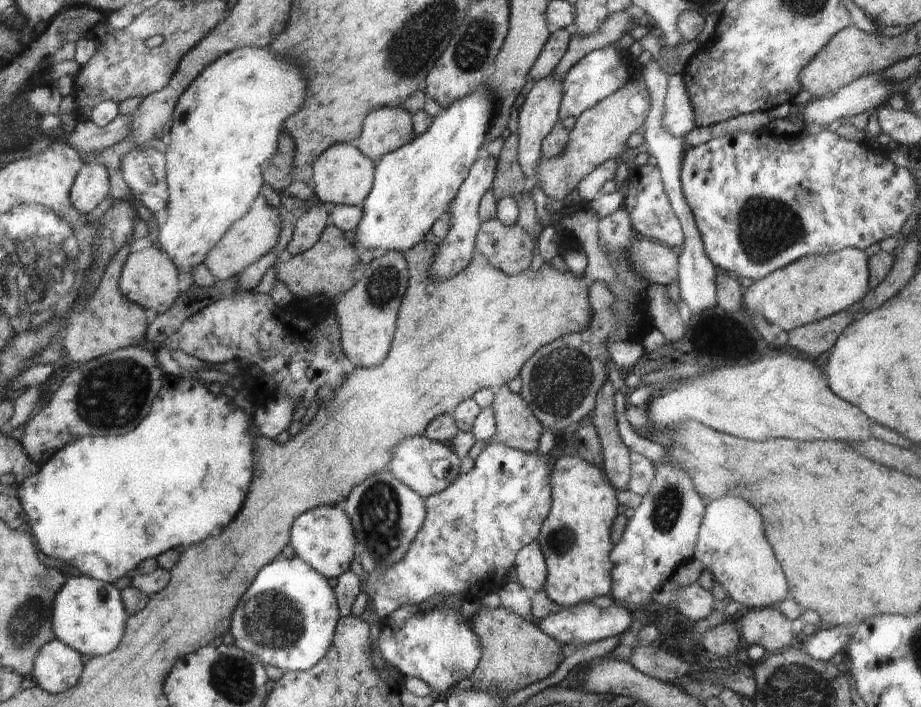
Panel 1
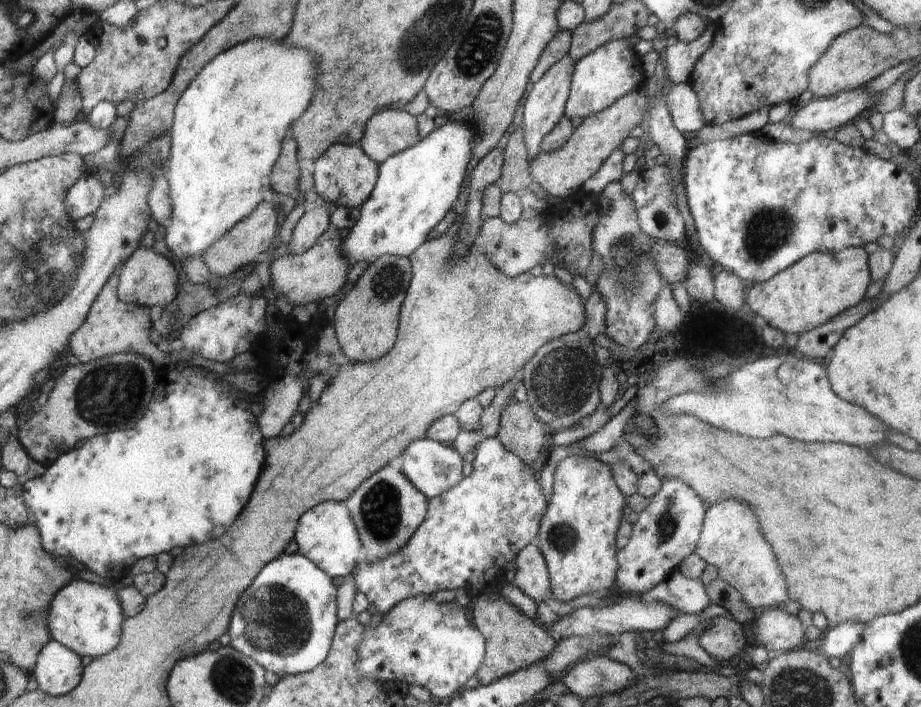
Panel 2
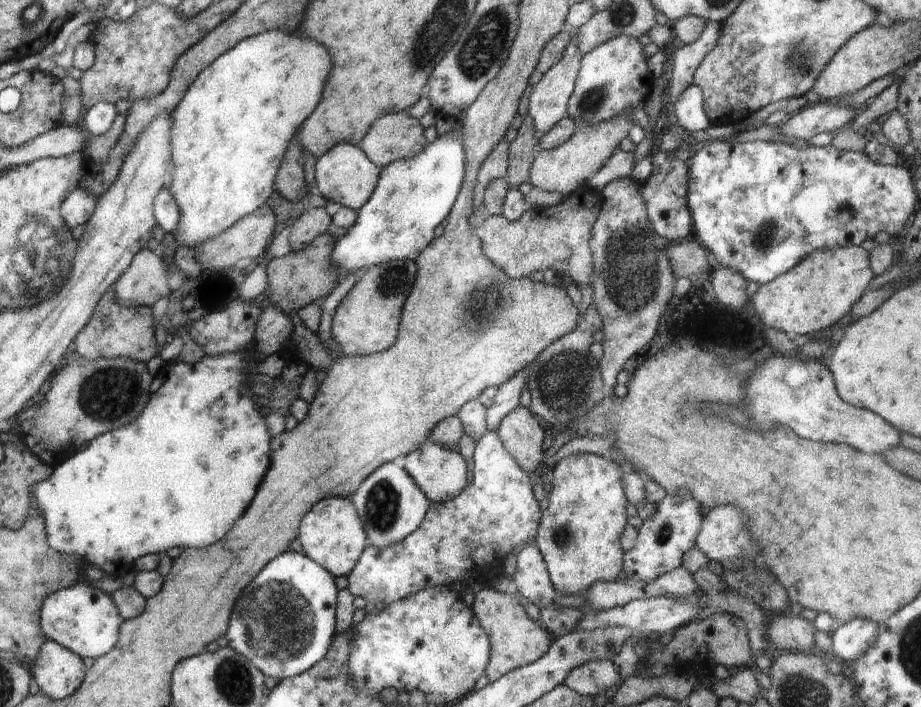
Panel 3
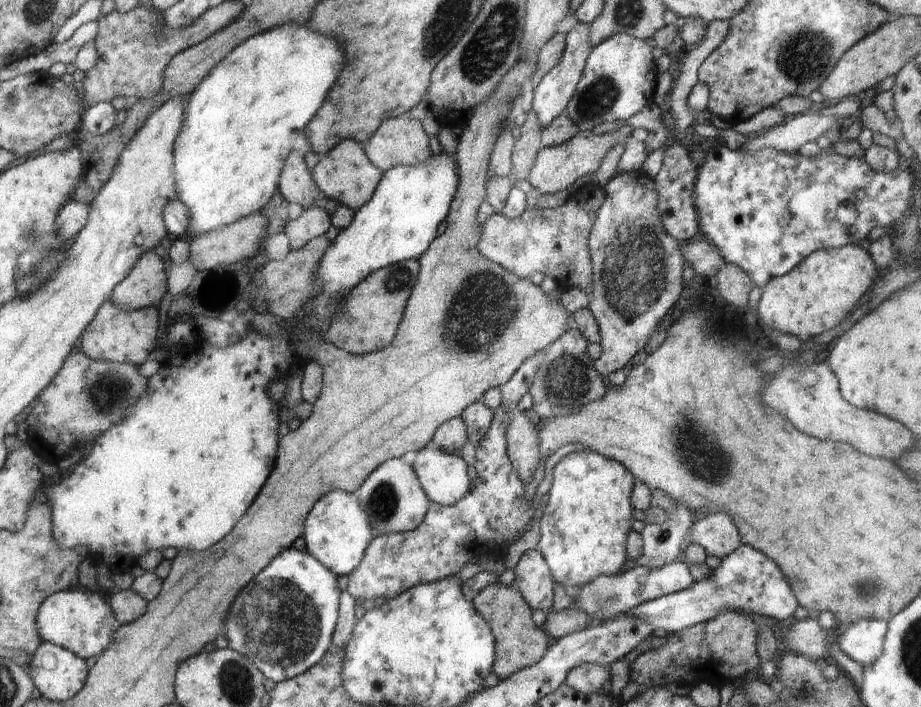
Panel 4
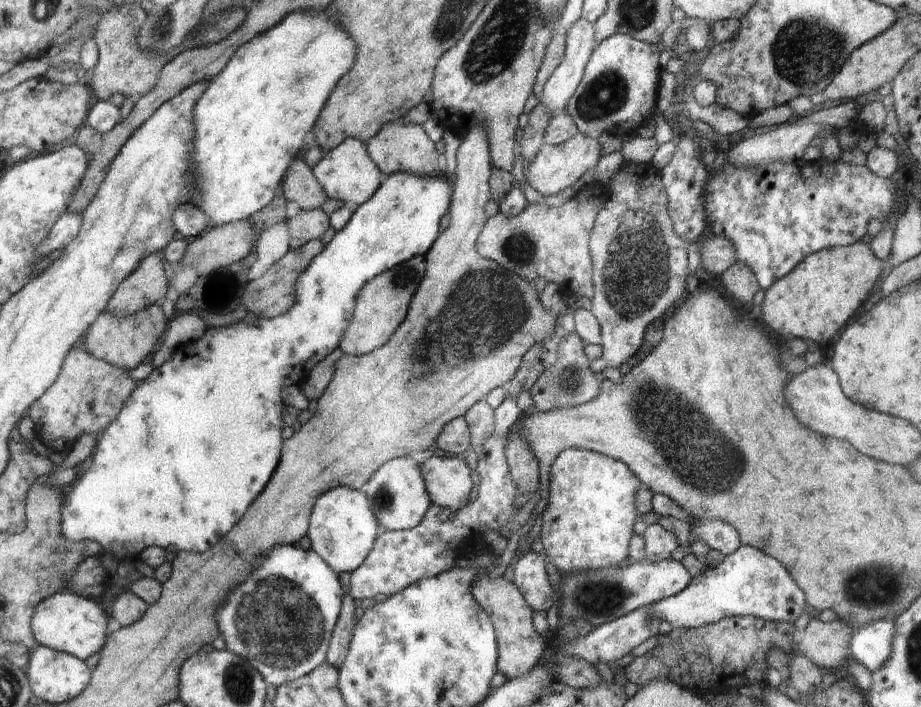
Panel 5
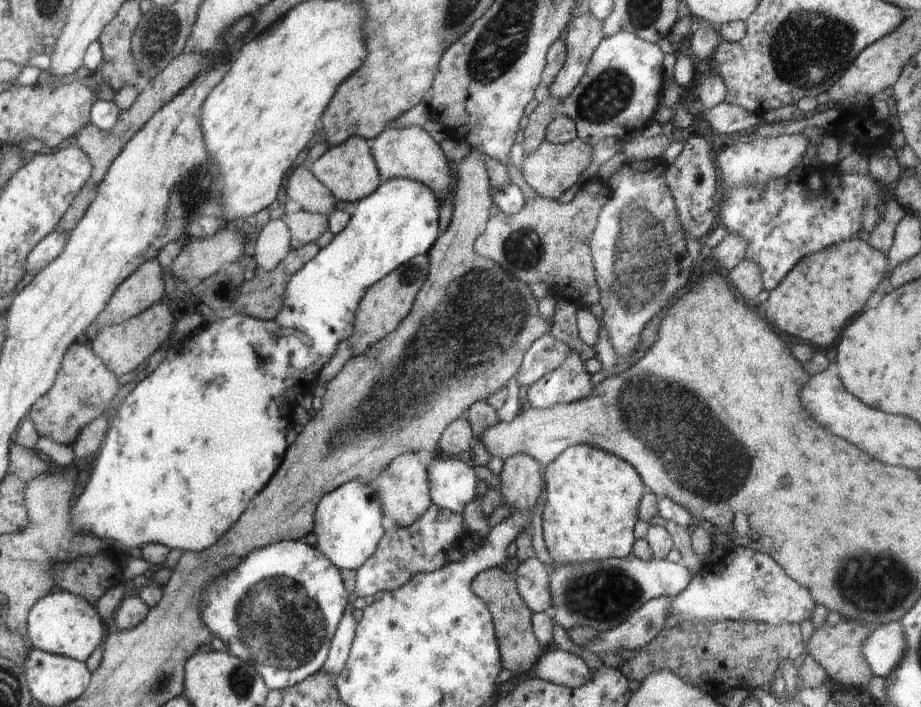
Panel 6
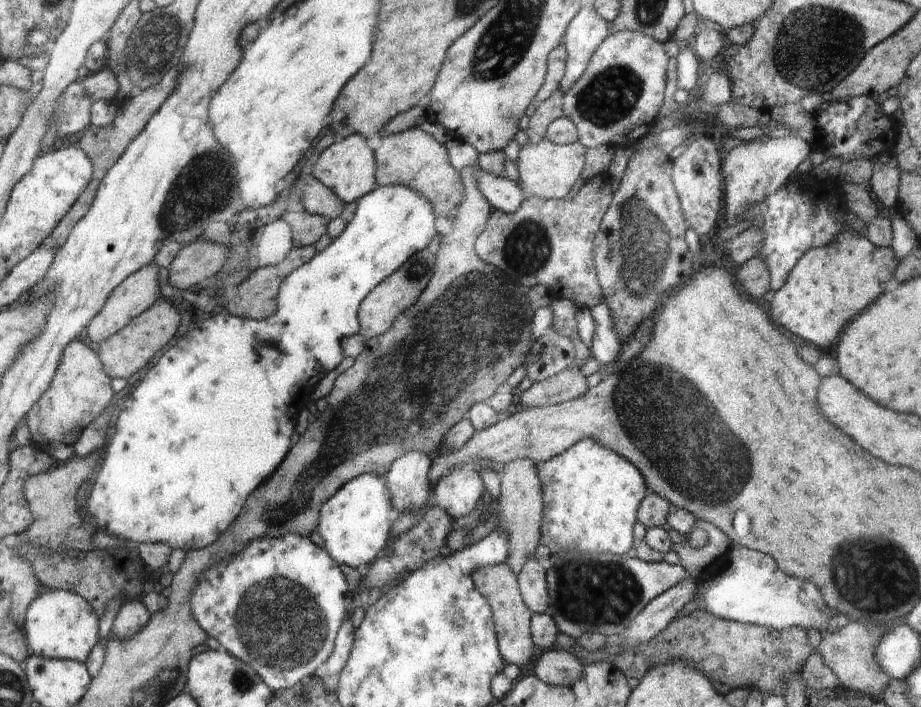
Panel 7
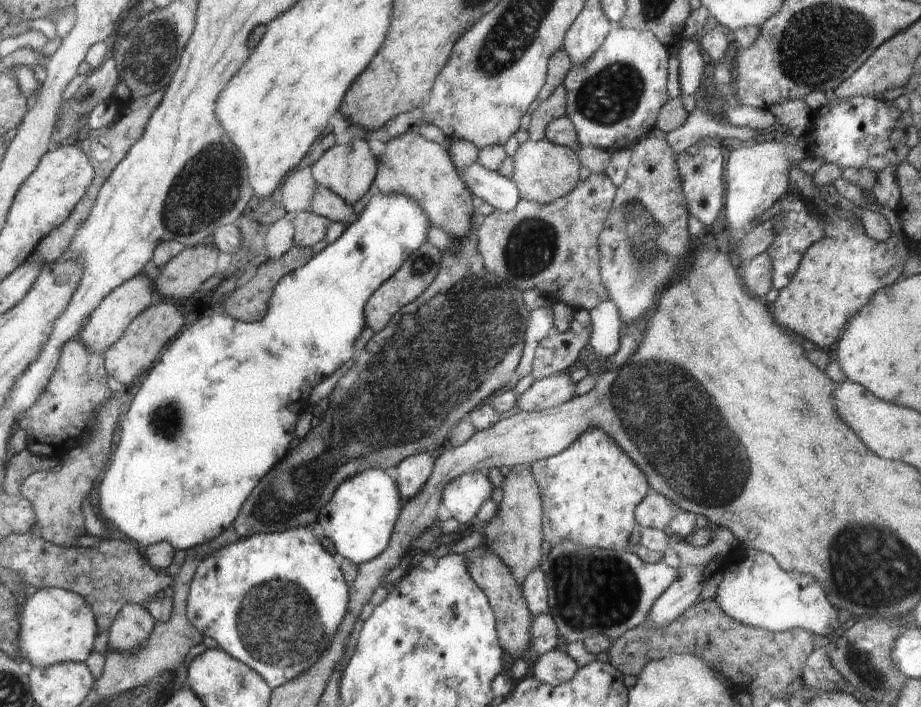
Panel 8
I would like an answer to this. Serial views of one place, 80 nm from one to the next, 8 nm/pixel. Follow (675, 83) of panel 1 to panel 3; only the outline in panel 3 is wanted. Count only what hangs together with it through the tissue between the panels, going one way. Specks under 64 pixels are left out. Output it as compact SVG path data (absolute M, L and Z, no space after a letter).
M692 84L684 89L674 103L674 112L687 134L707 131L712 125L704 110L703 92L698 85Z

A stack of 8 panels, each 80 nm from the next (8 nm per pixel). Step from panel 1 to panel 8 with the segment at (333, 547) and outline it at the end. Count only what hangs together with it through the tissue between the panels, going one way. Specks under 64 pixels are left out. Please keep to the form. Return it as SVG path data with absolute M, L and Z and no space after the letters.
M370 468L340 484L340 490L320 512L318 526L323 536L331 540L339 558L346 558L360 566L379 556L388 547L403 505L404 499L396 488L392 472Z

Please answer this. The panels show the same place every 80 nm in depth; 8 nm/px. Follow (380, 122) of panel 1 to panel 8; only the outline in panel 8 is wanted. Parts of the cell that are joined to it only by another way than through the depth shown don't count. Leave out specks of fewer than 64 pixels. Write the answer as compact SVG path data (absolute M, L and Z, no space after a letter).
M416 129L407 131L384 144L384 152L377 157L378 169L373 184L380 193L402 192L420 202L432 227L448 230L453 239L464 238L472 228L475 199L464 182L460 181L447 150L440 144L426 140Z

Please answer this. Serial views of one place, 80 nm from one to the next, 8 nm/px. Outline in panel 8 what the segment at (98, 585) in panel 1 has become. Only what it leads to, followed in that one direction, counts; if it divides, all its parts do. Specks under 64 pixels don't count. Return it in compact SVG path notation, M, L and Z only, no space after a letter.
M51 587L32 589L20 606L20 650L27 666L53 666L64 662L85 663L96 639L96 620L90 605L74 592Z

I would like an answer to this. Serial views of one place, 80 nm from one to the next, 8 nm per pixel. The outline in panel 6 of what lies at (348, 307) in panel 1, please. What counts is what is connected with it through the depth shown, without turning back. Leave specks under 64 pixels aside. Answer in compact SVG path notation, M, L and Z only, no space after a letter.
M422 254L402 264L387 276L384 276L376 284L372 284L360 300L358 314L355 316L355 332L349 337L350 352L353 356L364 354L368 348L372 348L380 340L384 340L388 334L392 334L400 320L408 315L410 308L416 299L416 294L422 288L429 272L429 254Z

